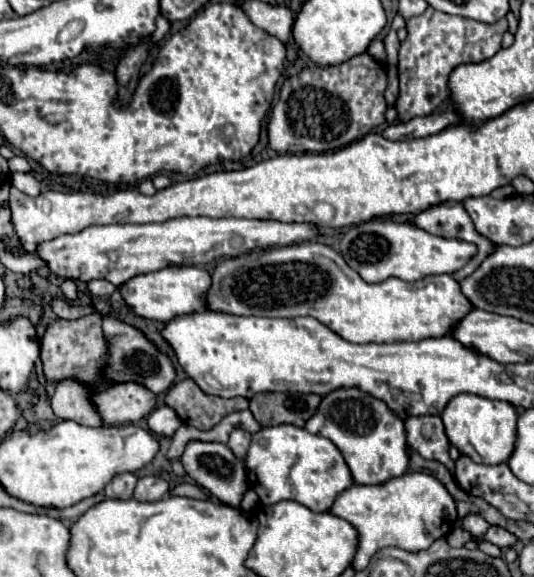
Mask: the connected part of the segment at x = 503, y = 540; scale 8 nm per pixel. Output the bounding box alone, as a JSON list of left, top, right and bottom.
[483,525,517,547]

